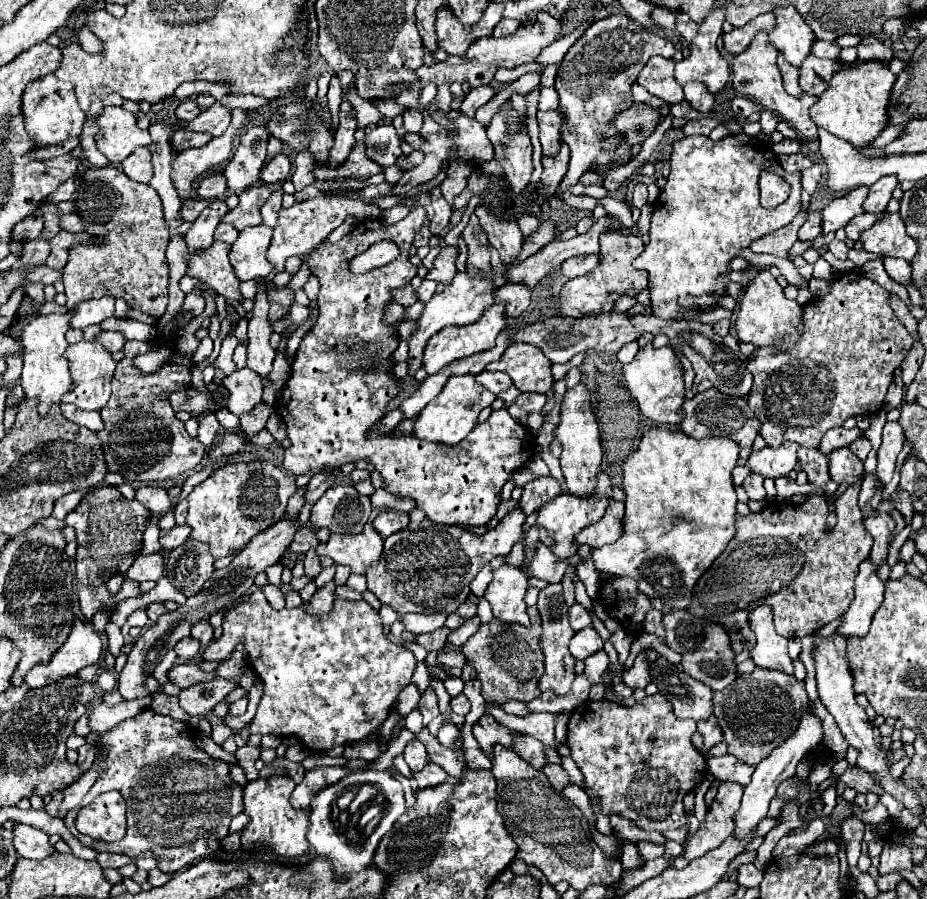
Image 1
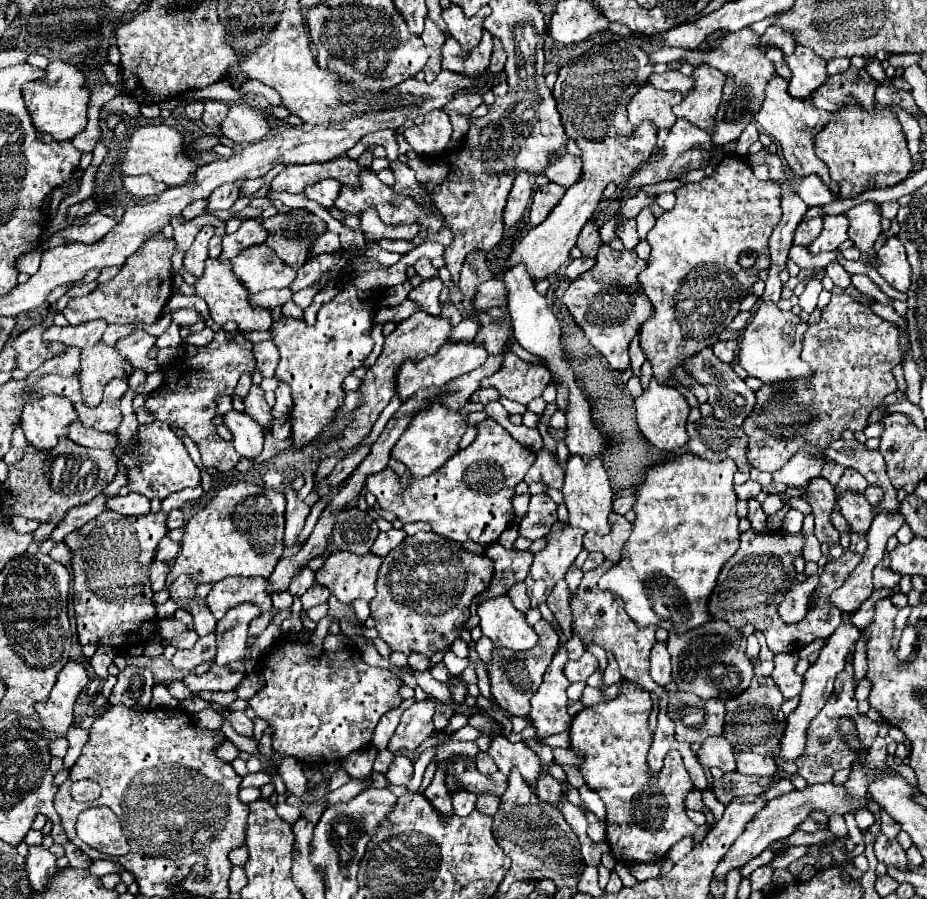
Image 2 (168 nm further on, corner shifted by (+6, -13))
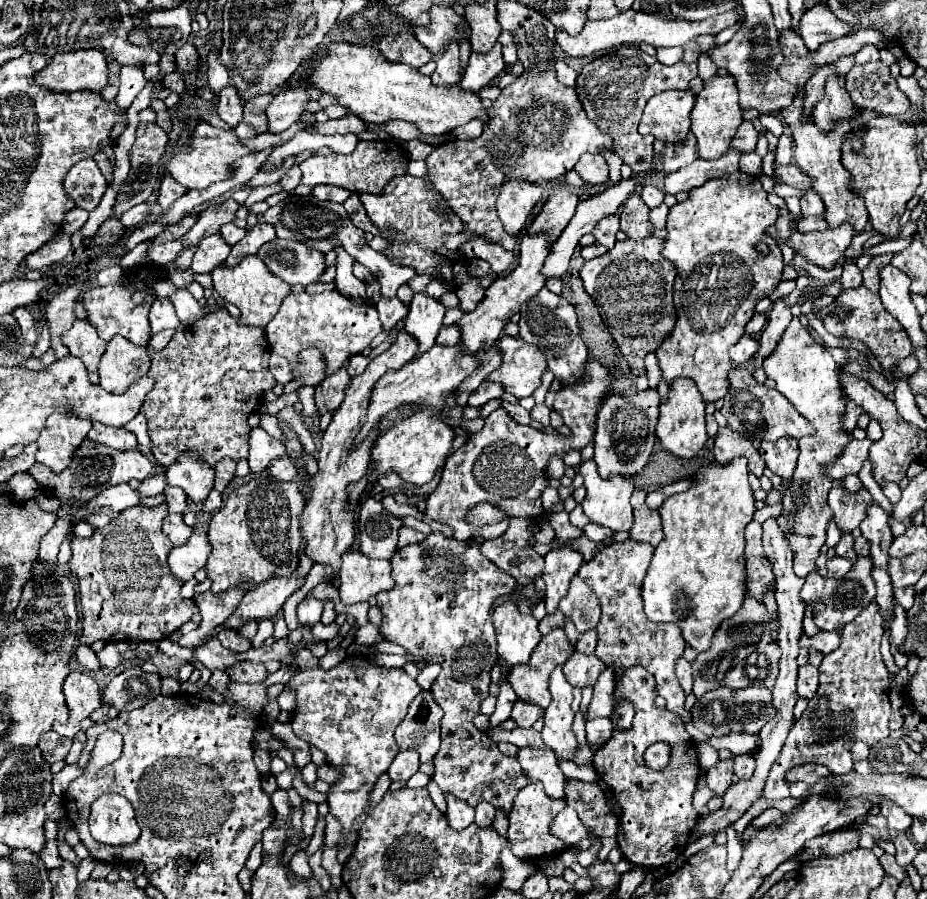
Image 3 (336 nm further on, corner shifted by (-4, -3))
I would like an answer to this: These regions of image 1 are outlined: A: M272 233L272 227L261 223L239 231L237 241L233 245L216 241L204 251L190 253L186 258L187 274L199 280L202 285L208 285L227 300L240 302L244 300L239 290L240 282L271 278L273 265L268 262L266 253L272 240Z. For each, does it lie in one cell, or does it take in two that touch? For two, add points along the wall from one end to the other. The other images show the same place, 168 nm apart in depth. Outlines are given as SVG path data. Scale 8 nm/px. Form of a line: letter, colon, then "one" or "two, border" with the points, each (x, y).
A: two, border (232, 245), (227, 256), (236, 277), (240, 281)

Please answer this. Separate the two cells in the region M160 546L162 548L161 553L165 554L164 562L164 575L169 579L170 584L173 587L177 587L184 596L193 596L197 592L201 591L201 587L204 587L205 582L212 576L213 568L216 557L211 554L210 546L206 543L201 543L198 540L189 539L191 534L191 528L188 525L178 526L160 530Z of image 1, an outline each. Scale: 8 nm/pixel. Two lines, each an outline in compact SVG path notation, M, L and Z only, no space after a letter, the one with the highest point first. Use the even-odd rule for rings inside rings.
M188 525L178 526L160 530L160 546L162 548L161 553L166 554L169 551L173 550L173 548L181 547L181 544L184 544L186 540L189 539L189 535L191 534L191 528Z
M186 540L181 547L166 553L165 557L165 577L186 597L201 591L201 587L216 570L213 568L216 557L211 554L209 544L198 540Z

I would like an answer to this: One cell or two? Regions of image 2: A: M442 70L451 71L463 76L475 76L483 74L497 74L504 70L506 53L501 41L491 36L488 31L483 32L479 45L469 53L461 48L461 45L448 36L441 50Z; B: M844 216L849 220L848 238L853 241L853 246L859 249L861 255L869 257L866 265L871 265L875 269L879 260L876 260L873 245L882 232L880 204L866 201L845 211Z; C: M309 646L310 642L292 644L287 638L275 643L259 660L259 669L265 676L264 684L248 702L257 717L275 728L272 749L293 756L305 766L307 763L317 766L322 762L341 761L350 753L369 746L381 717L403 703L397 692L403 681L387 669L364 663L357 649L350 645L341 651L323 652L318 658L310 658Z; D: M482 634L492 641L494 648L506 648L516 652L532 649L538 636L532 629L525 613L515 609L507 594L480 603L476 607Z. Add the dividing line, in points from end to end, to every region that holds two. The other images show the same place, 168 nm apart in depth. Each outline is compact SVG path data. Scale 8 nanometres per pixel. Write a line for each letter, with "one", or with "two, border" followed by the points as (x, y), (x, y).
A: two, border (493, 36), (492, 50), (487, 69), (489, 72)
B: one
C: one
D: one

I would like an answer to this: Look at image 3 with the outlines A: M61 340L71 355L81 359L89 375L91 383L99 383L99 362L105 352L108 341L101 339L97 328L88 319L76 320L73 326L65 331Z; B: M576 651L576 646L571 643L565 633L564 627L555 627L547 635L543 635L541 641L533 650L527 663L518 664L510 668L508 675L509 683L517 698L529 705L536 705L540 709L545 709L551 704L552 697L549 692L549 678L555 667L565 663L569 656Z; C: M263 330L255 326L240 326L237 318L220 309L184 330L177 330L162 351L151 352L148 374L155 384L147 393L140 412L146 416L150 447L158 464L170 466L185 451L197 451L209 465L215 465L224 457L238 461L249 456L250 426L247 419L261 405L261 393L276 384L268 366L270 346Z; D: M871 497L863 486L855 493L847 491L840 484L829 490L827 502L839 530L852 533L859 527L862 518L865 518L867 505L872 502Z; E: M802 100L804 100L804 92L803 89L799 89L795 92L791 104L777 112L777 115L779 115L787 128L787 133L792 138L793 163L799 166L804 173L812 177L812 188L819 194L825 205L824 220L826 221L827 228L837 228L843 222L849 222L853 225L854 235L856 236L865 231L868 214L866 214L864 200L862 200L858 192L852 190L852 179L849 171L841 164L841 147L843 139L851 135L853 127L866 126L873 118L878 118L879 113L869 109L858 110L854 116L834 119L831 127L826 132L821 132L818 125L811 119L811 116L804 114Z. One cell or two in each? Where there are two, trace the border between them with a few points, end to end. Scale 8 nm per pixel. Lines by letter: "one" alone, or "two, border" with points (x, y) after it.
A: one
B: one
C: one
D: one
E: one

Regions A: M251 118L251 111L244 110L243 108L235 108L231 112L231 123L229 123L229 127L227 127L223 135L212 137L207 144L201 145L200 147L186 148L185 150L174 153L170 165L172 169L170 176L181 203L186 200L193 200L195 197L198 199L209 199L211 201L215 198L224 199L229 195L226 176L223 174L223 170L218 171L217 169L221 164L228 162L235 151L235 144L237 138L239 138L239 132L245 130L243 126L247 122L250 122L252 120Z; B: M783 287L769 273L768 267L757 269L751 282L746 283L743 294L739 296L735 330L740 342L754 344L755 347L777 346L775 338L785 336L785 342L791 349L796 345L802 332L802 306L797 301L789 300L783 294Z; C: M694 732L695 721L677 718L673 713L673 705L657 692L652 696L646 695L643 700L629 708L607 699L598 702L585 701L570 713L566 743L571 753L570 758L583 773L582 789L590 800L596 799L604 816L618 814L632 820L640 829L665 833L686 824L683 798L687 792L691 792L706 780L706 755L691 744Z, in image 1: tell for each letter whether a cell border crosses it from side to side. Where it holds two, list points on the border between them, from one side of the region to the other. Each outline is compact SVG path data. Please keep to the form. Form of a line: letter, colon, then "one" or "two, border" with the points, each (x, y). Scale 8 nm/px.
A: two, border (216, 170), (212, 170), (196, 185), (195, 196)
B: one
C: one

